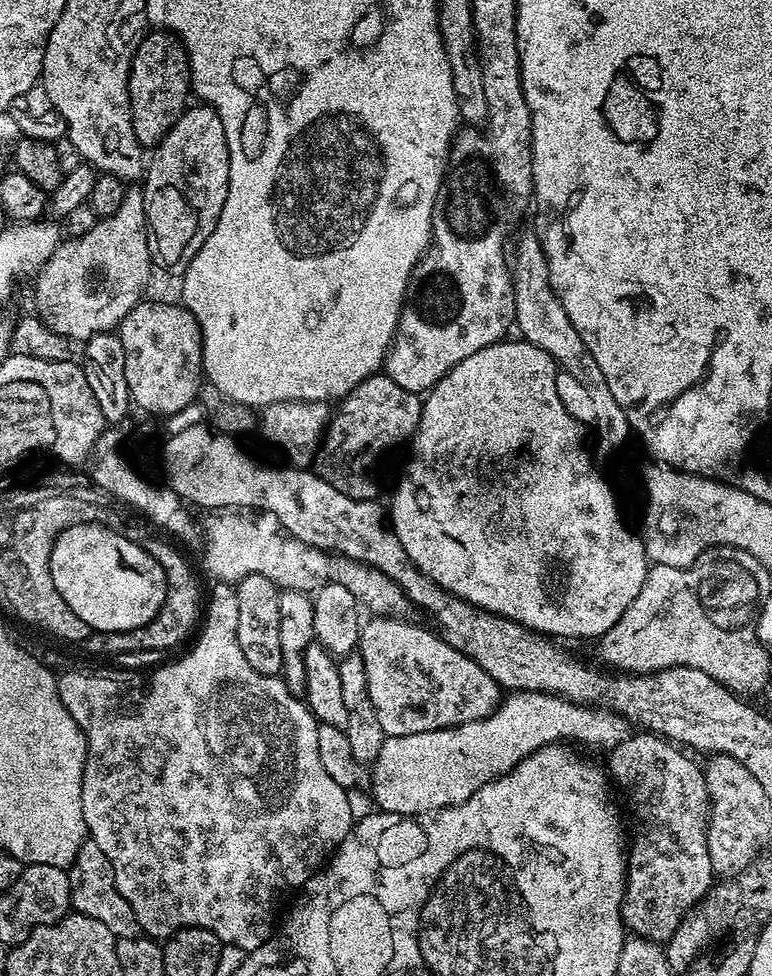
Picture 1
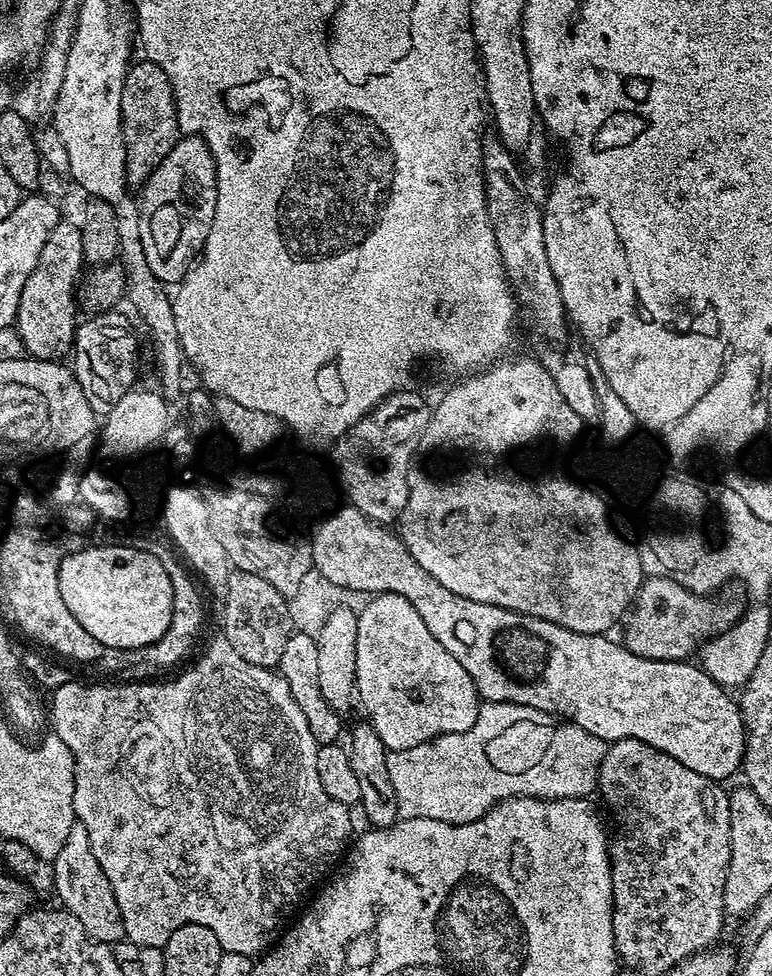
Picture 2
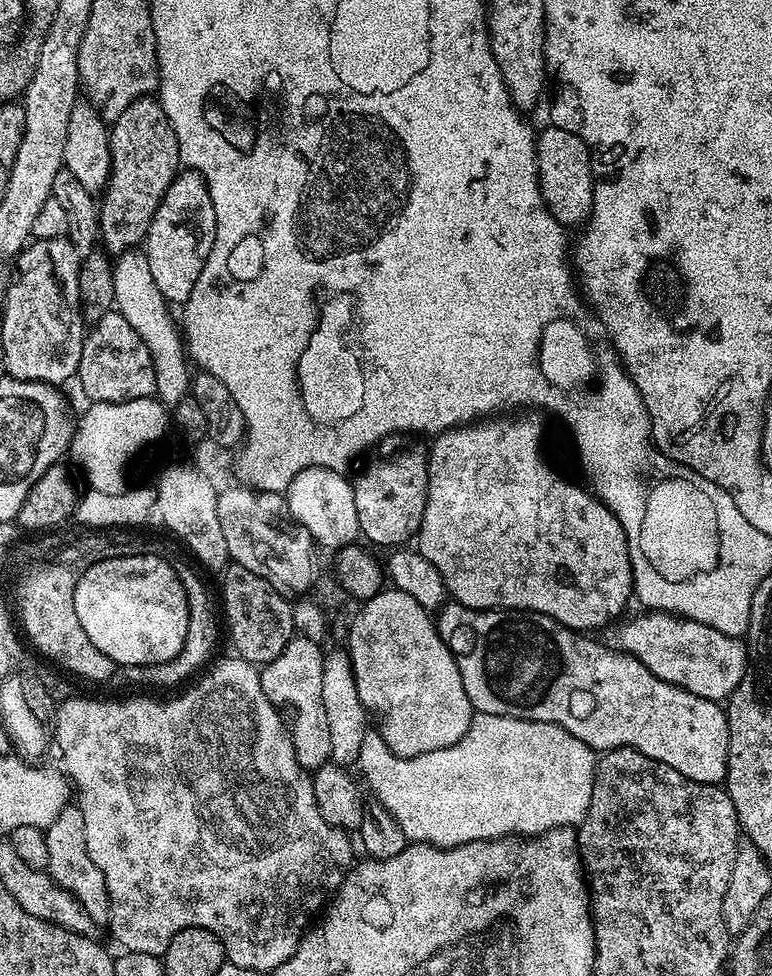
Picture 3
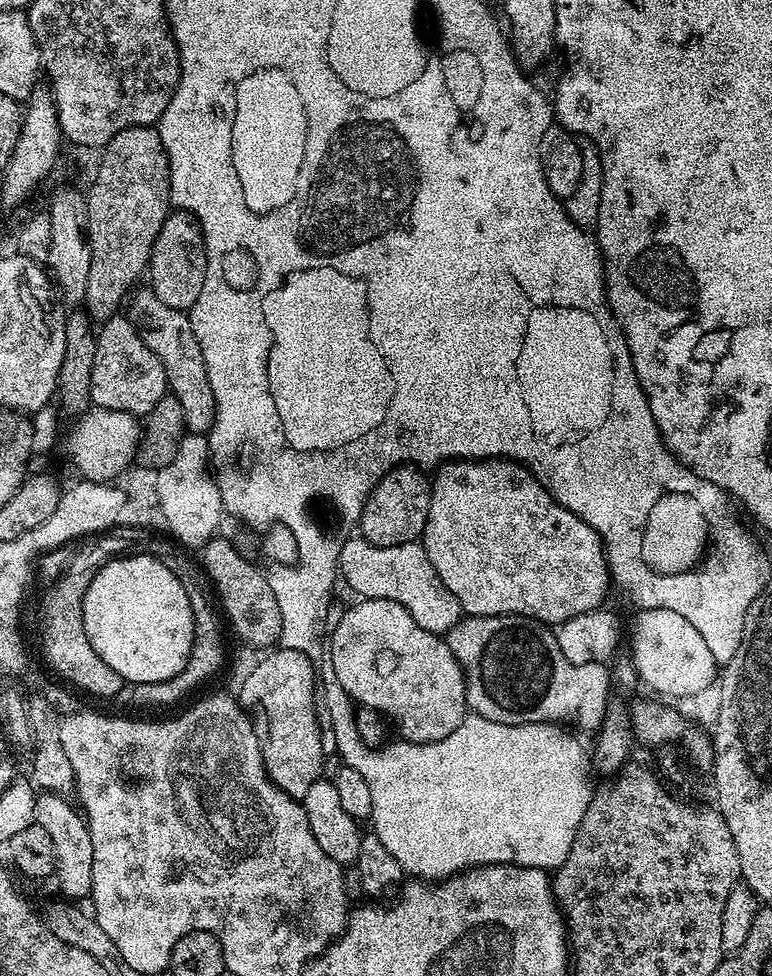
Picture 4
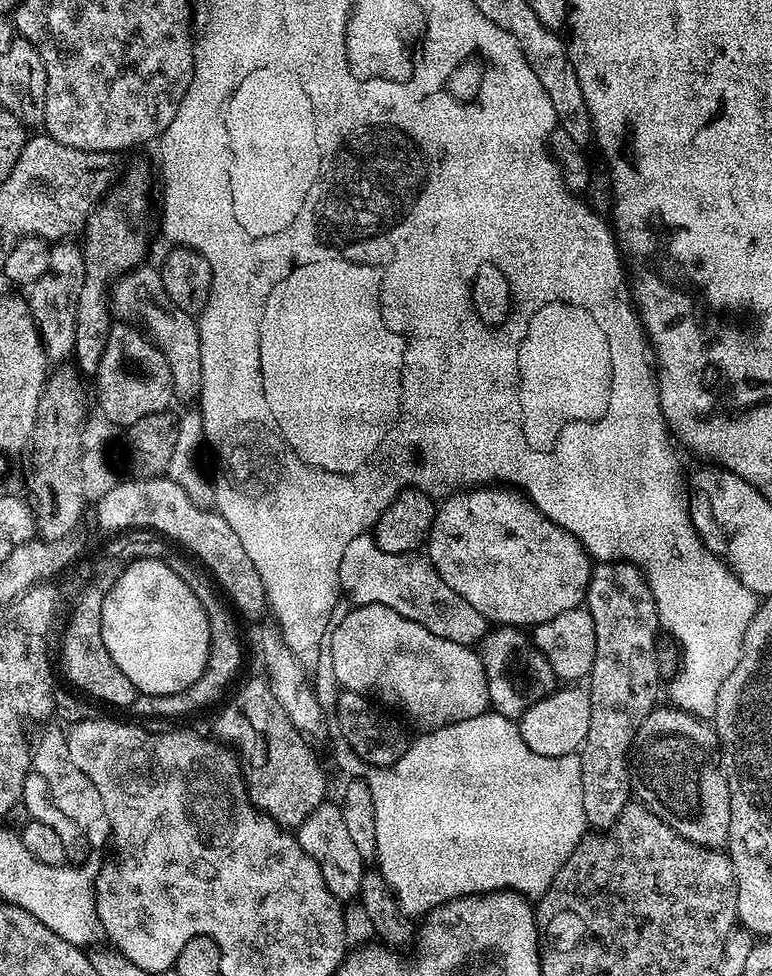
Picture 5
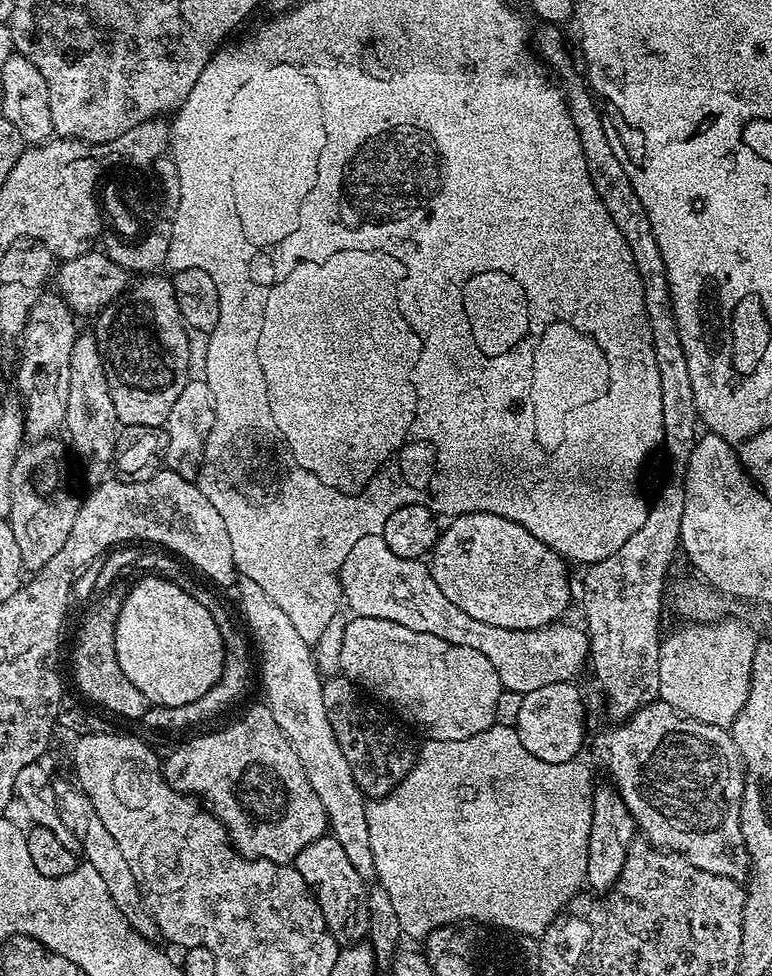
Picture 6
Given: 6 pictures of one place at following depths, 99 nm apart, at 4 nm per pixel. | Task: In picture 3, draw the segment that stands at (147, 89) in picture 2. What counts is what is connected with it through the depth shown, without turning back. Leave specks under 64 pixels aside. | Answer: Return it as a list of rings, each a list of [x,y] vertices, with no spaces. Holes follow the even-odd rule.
[[[144,96],[140,100],[130,102],[130,106],[126,106],[126,110],[122,110],[122,114],[118,114],[118,118],[111,121],[108,142],[112,166],[108,181],[98,200],[100,218],[98,240],[105,253],[119,254],[143,245],[154,210],[158,210],[166,190],[172,184],[173,178],[181,171],[182,165],[176,131],[170,126],[159,99],[152,96]]]

